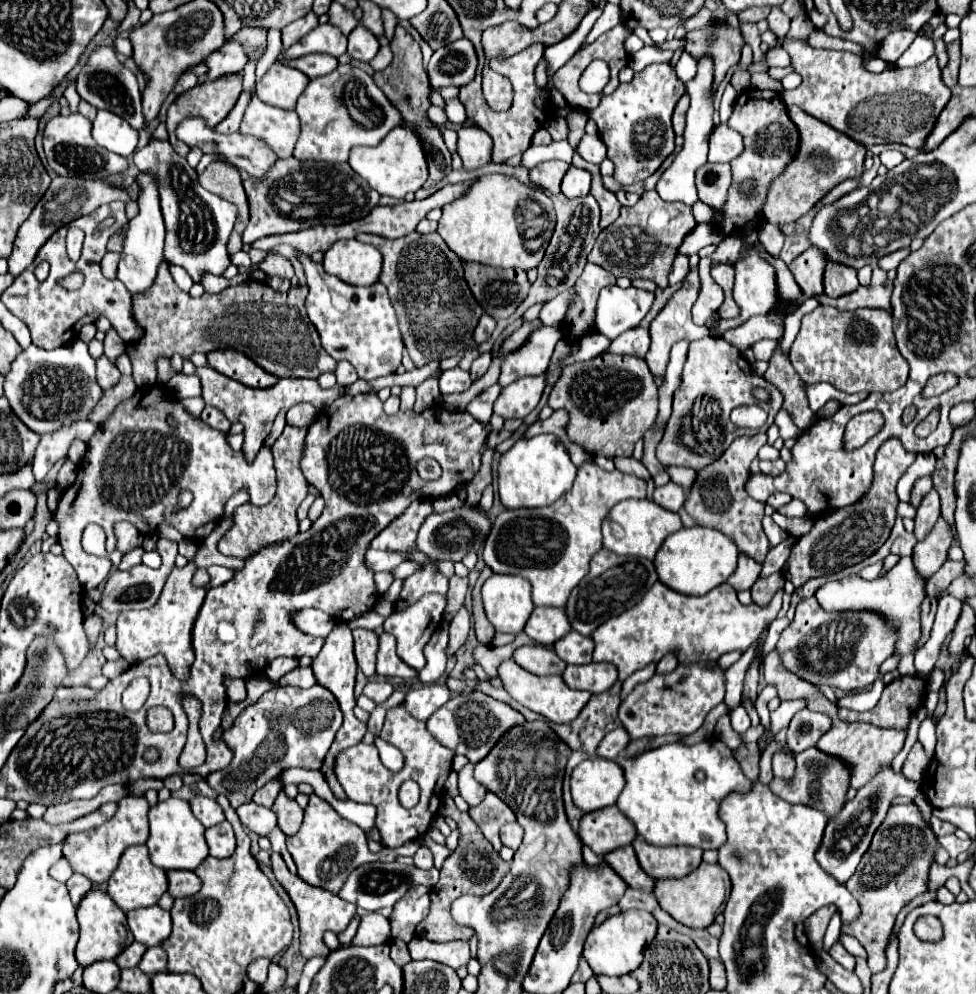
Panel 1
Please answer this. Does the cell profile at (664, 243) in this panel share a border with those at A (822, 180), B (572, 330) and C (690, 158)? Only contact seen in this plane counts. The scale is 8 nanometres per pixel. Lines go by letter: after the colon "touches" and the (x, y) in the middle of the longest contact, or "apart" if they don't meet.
A: apart
B: touches (603, 268)
C: touches (671, 201)

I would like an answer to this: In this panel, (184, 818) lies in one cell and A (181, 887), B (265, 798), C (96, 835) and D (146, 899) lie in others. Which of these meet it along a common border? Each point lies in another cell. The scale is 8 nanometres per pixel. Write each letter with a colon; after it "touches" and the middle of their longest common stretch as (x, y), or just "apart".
A: touches (181, 869)
B: apart
C: touches (148, 825)
D: touches (151, 860)

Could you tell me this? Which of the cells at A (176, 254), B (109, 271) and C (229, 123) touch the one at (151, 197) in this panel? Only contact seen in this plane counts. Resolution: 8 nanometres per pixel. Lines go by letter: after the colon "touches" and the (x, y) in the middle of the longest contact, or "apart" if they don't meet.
A: touches (160, 208)
B: touches (117, 266)
C: apart

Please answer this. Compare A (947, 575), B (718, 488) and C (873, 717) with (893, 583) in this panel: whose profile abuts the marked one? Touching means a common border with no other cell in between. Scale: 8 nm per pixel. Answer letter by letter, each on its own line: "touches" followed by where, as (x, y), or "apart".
A: touches (924, 588)
B: apart
C: touches (909, 675)

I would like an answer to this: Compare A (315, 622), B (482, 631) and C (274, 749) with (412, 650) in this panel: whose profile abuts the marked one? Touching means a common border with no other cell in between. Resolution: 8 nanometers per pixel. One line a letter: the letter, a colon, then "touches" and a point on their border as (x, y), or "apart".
A: apart
B: apart
C: apart

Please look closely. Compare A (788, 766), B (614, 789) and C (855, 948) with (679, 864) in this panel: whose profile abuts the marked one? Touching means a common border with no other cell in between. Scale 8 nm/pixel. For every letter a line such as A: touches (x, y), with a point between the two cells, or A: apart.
A: apart
B: apart
C: apart

